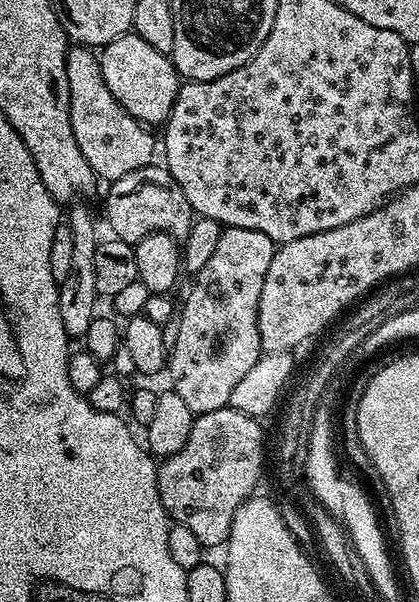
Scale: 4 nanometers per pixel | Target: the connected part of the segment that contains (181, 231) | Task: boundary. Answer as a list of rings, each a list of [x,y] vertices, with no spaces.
[[[151,165],[141,167],[124,177],[113,180],[109,184],[110,192],[106,195],[106,223],[111,227],[113,238],[123,239],[126,243],[139,243],[144,237],[148,237],[157,231],[168,233],[172,238],[182,241],[190,232],[194,224],[195,213],[188,205],[188,197],[184,197],[184,189],[176,185],[172,173],[167,171],[165,166]]]

